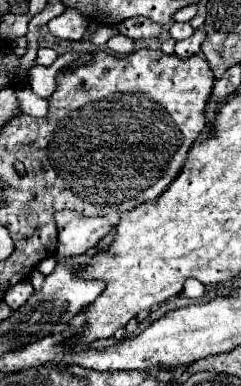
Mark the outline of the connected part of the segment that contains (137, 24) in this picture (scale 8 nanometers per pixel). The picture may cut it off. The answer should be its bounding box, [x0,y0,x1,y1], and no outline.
[118,17,160,39]

